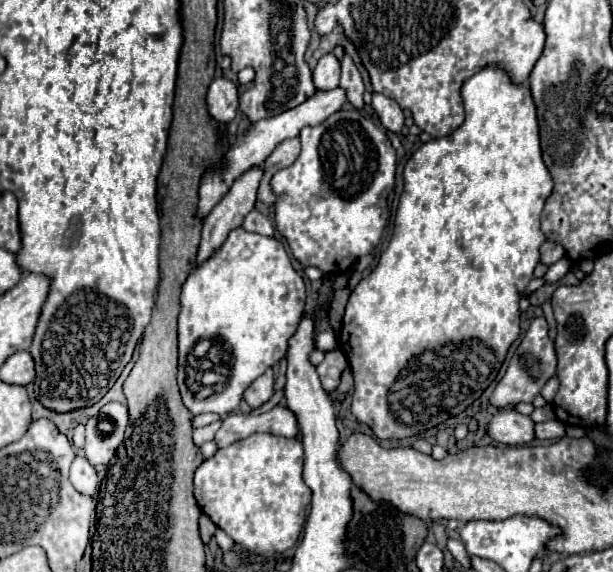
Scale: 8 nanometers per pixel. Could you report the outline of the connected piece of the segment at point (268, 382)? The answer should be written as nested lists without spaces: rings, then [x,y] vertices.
[[[268,369],[264,375],[260,375],[246,391],[244,391],[244,399],[252,409],[262,407],[266,401],[270,401],[270,397],[274,395],[274,373],[272,369]]]

